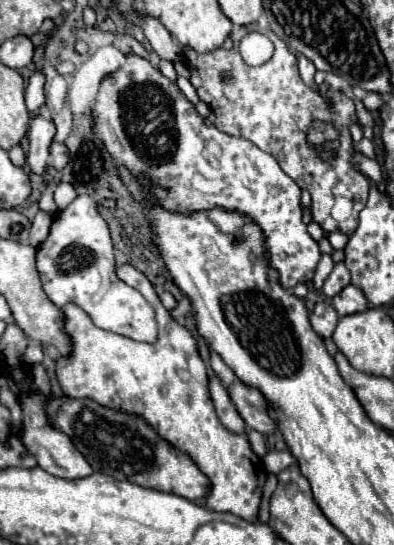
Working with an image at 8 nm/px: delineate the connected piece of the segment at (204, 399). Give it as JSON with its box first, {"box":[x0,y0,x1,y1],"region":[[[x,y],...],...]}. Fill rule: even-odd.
{"box":[55,264,265,520],"region":[[[123,264],[116,269],[116,274],[153,304],[159,324],[157,340],[149,344],[107,332],[95,326],[83,308],[67,304],[63,308],[65,332],[73,340],[73,350],[69,356],[61,356],[55,362],[55,374],[59,374],[63,394],[71,398],[91,398],[107,408],[123,410],[147,420],[163,440],[189,454],[199,470],[211,480],[213,490],[207,496],[209,510],[255,520],[265,484],[265,468],[255,454],[251,464],[247,434],[233,434],[219,422],[207,392],[207,369],[199,356],[197,338],[171,318],[153,284],[139,270],[131,264]]]}

